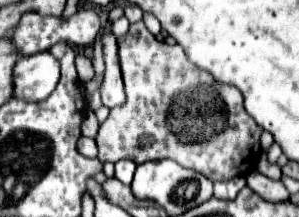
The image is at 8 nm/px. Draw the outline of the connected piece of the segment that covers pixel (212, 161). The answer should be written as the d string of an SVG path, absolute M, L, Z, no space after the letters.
M144 22L130 24L128 34L118 38L118 48L126 88L126 102L112 108L106 122L100 124L100 130L96 134L100 162L118 162L122 158L130 158L136 164L142 164L148 160L170 158L182 164L184 168L198 170L212 182L230 180L238 174L246 176L256 168L260 158L262 128L246 114L242 106L242 94L234 86L214 82L210 74L198 70L186 58L182 46L170 46L166 42L160 42L156 36L148 32Z

